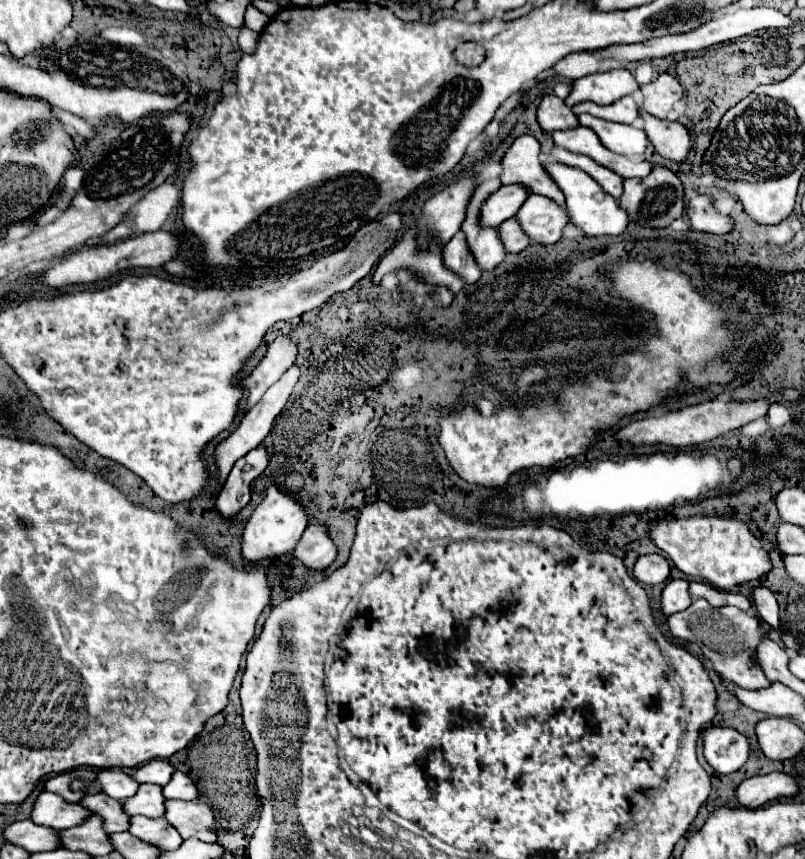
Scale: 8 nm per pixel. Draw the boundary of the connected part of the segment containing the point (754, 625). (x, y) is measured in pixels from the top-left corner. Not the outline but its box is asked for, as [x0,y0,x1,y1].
[669,599,771,691]

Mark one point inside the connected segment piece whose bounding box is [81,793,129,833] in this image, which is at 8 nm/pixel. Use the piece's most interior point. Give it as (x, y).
(116, 819)

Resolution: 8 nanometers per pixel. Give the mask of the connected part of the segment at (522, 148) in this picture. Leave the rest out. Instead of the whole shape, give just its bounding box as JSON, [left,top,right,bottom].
[503,135,565,205]

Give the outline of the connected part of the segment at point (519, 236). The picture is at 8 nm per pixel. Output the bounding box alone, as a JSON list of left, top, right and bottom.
[499,217,531,253]

